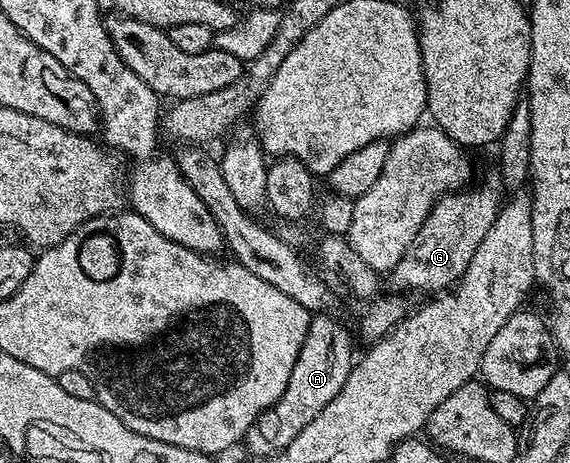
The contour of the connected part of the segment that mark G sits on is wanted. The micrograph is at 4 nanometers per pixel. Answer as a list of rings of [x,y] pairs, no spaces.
[[[486,181],[475,189],[463,187],[451,191],[430,208],[420,231],[416,231],[416,239],[412,239],[392,270],[396,288],[438,295],[461,281],[464,271],[468,271],[468,263],[472,263],[472,255],[476,255],[476,247],[480,247],[484,235],[488,235],[488,227],[498,218],[504,200],[503,194],[498,194],[499,182],[494,181]]]

